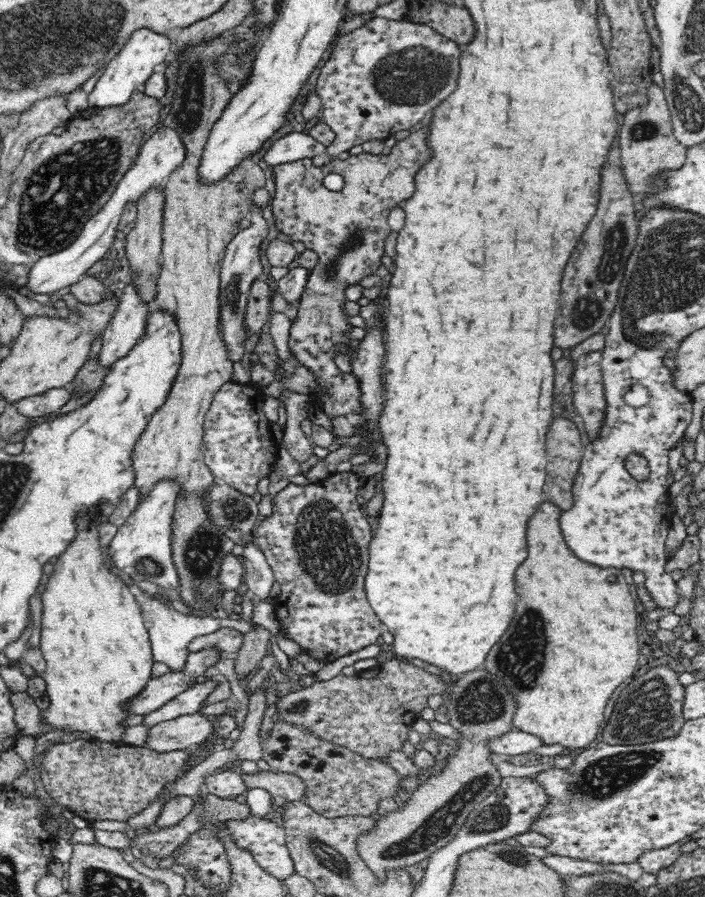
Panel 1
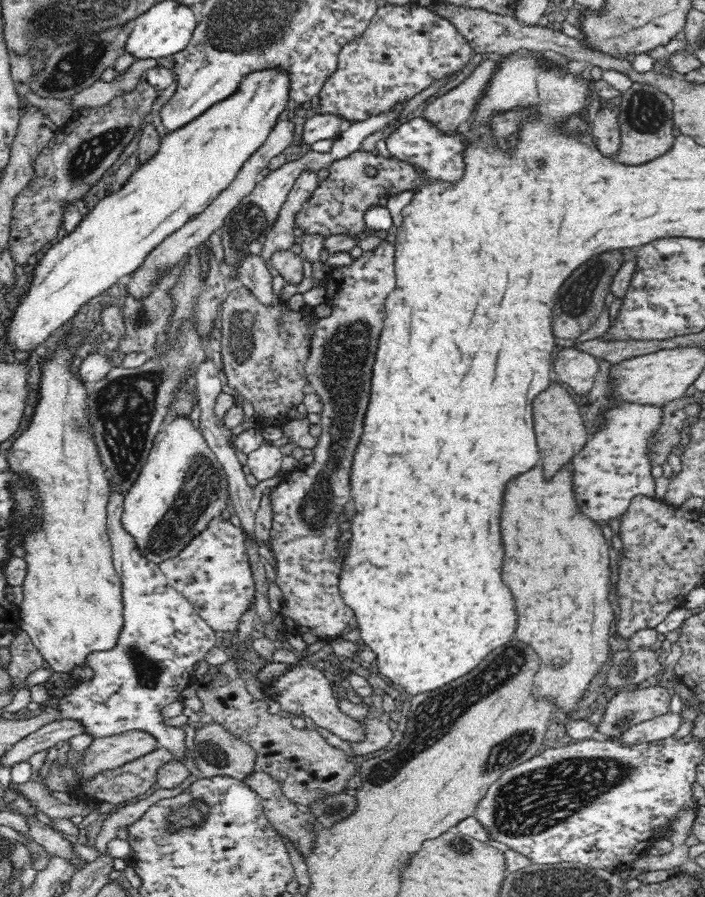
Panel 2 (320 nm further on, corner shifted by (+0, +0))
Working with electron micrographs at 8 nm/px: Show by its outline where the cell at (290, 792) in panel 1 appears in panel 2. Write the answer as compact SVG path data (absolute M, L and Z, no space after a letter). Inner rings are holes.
M213 721L195 730L192 756L204 777L227 774L244 780L250 770L256 769L252 747L238 741L221 724Z

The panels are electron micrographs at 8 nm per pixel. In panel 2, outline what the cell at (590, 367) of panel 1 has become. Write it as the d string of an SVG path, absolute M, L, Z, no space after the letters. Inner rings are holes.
M573 347L562 348L554 358L554 372L560 382L566 382L570 388L576 389L584 396L594 384L594 376L598 372L596 357Z

